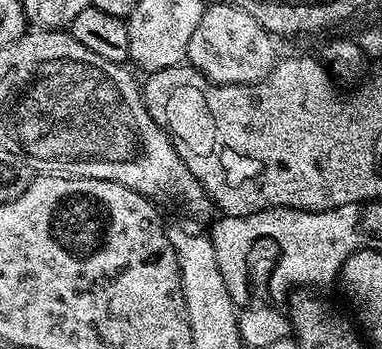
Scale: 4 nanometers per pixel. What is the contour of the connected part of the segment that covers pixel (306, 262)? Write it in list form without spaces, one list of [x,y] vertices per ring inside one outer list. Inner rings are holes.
[[[346,205],[331,208],[325,212],[305,212],[293,208],[271,208],[255,212],[247,217],[222,216],[214,225],[209,236],[214,244],[214,255],[217,257],[221,279],[225,279],[225,287],[236,306],[243,307],[252,300],[251,289],[259,285],[255,277],[264,277],[271,281],[277,292],[286,294],[296,287],[315,287],[311,285],[327,285],[338,278],[340,270],[349,255],[356,252],[363,240],[361,234],[361,209],[359,205]]]

